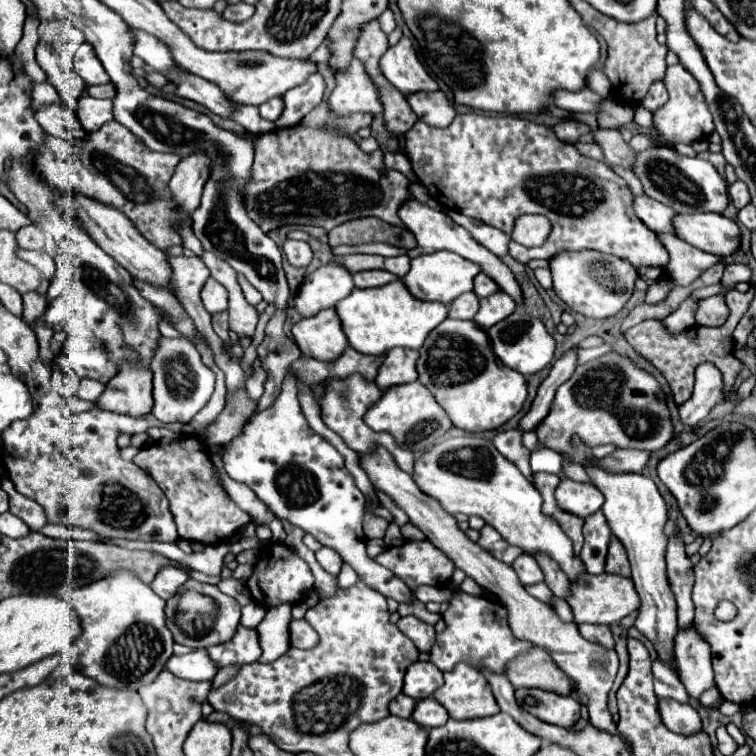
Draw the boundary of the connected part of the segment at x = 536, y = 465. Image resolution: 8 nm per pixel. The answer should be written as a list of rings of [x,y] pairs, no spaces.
[[[546,448],[532,452],[529,463],[533,473],[547,472],[559,474],[559,471],[562,470],[561,456]]]

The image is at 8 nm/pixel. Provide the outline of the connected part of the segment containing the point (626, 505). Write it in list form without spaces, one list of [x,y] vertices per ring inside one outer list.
[[[588,451],[588,455],[582,459],[582,467],[588,473],[588,477],[592,479],[592,483],[606,497],[606,503],[602,505],[602,513],[604,513],[612,533],[620,539],[620,543],[628,551],[628,559],[632,565],[632,581],[642,599],[634,627],[652,641],[652,645],[658,653],[658,659],[672,665],[672,669],[678,671],[676,663],[674,663],[674,637],[678,633],[678,613],[676,613],[674,593],[668,585],[666,561],[664,561],[666,543],[668,543],[666,503],[650,477],[644,477],[640,473],[612,473],[612,471],[600,469],[600,465],[596,465],[596,461],[598,459]]]

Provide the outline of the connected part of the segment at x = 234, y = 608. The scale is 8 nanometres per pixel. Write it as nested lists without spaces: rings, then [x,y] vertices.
[[[188,581],[178,593],[166,601],[166,627],[172,631],[174,641],[192,649],[210,647],[224,643],[234,637],[240,625],[240,605],[230,595],[224,595],[216,589],[216,585]]]

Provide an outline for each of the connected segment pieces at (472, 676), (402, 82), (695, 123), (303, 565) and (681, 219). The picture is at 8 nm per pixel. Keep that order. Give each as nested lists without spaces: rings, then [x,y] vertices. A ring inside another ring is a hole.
[[[466,663],[444,673],[444,685],[434,699],[442,703],[452,719],[476,719],[500,713],[484,673]]]
[[[402,37],[380,59],[384,77],[404,95],[416,91],[436,91],[439,86],[416,55],[416,49],[408,37]]]
[[[672,65],[666,69],[666,77],[664,77],[664,85],[668,89],[668,103],[662,105],[660,109],[656,109],[652,113],[652,121],[654,121],[654,133],[660,135],[668,145],[678,145],[678,143],[686,143],[692,145],[694,141],[702,141],[708,139],[708,135],[714,131],[714,123],[712,123],[712,113],[708,111],[704,97],[694,81],[692,75],[688,75],[688,71],[682,65]]]
[[[266,543],[260,549],[260,557],[254,565],[254,573],[250,575],[250,579],[246,583],[248,583],[248,589],[254,597],[254,601],[268,607],[268,605],[280,605],[284,601],[288,601],[288,603],[302,601],[306,591],[310,591],[314,587],[314,575],[310,571],[308,563],[304,559],[300,559],[290,547],[286,547],[284,543]]]
[[[718,213],[676,215],[676,235],[698,249],[722,257],[736,253],[742,241],[738,223]]]

